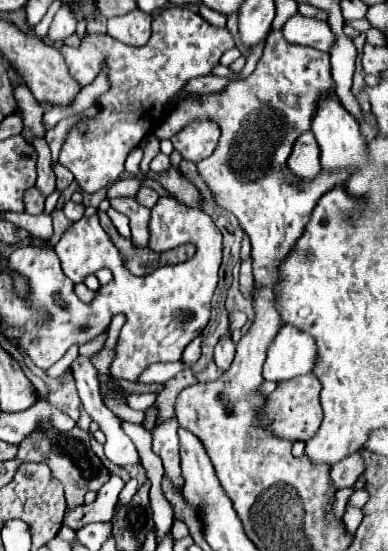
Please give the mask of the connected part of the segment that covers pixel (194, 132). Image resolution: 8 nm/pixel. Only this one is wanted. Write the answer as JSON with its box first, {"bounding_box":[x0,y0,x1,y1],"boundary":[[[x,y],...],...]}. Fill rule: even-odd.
{"bounding_box":[172,121,220,163],"boundary":[[[192,121],[182,129],[182,133],[172,137],[172,143],[184,159],[198,163],[216,149],[218,137],[220,127],[214,121]]]}

